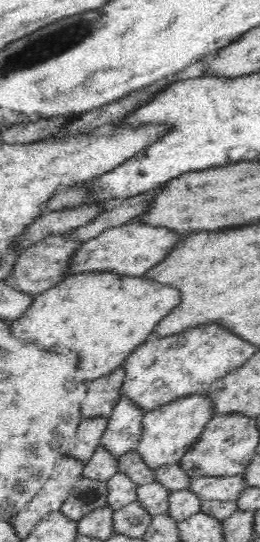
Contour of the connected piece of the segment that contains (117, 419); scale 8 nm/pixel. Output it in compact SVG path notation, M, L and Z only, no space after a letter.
M122 396L108 417L109 423L100 446L117 456L136 448L142 437L144 414L144 410L130 398Z

